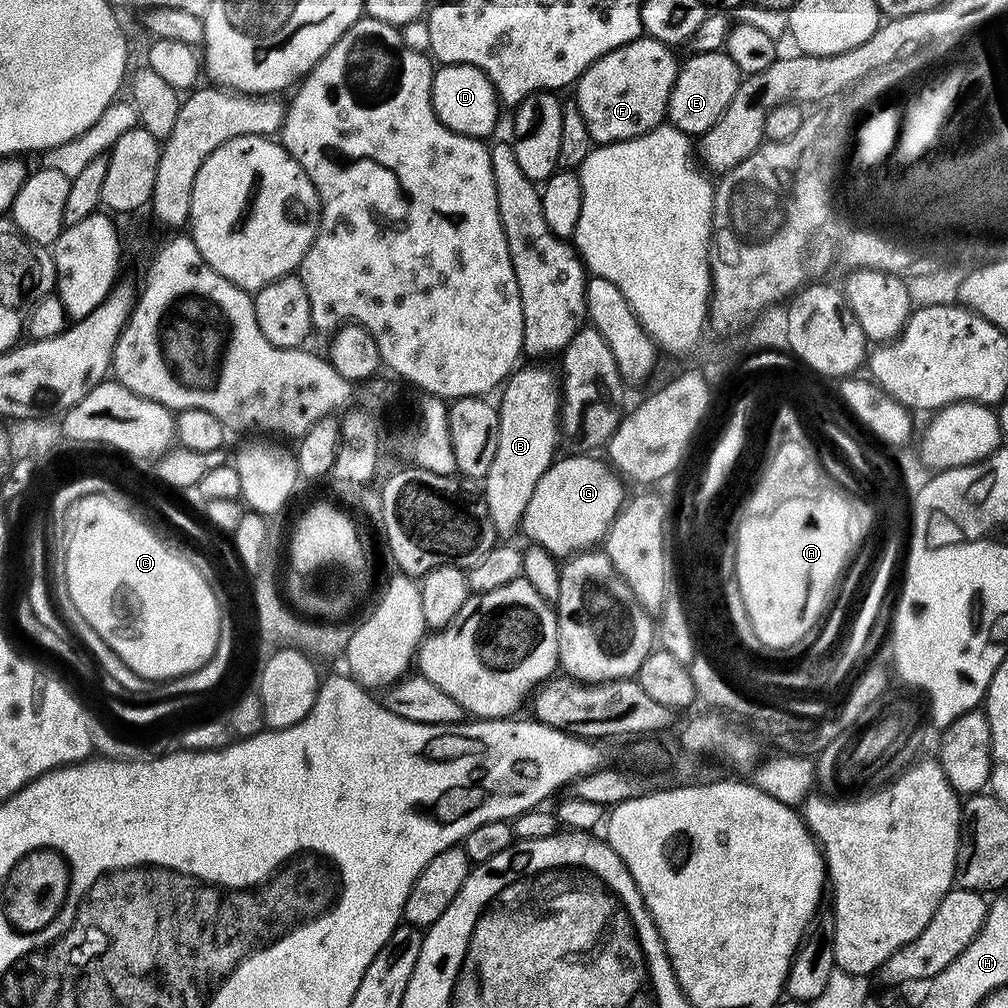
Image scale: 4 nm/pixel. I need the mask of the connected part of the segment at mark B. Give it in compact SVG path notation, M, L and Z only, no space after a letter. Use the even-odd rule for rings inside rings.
M517 367L499 393L497 446L489 472L482 479L482 499L488 508L488 517L492 519L492 527L500 534L514 530L516 532L521 527L523 512L538 486L538 478L546 474L546 470L558 456L556 436L558 440L557 421L560 419L562 396L559 391L550 393L549 404L540 397L540 380L547 376L548 372L544 368ZM547 408L552 420L540 421Z

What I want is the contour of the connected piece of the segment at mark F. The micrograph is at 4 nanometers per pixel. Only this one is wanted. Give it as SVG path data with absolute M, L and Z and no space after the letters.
M648 42L627 44L589 66L574 85L575 107L595 145L632 140L665 123L668 96L676 81L678 59L672 52L659 52Z

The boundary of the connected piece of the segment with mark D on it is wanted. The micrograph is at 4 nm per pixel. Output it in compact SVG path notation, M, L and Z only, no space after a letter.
M445 64L433 71L432 109L451 132L460 136L488 138L496 128L499 106L496 87L488 81L488 75L482 70L469 64Z

